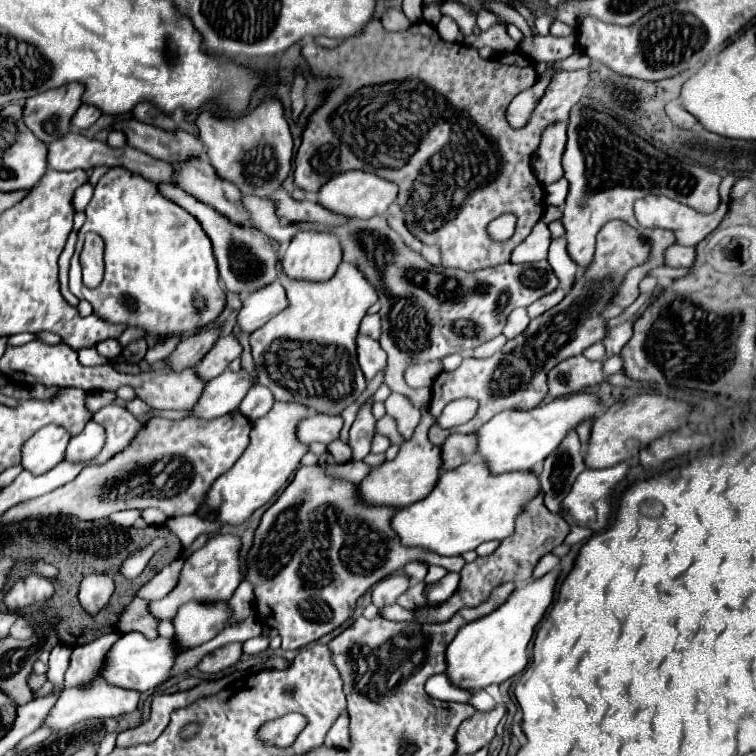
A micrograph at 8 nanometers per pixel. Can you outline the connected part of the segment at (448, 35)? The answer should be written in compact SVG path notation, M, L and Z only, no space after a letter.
M442 16L440 18L440 22L436 24L436 30L442 36L442 40L448 40L448 42L464 42L464 34L460 32L458 24L452 18L448 18L448 16Z

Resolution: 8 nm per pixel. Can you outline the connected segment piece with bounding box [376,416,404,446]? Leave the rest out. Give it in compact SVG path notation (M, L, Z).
M384 416L382 420L376 422L376 434L386 436L386 438L388 438L392 444L396 444L396 446L400 446L400 444L404 442L404 438L400 438L400 434L396 432L396 422L394 422L394 418L390 418L390 416Z

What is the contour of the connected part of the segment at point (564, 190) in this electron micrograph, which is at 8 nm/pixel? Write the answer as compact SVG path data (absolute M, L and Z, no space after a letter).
M560 178L558 182L546 186L546 204L564 206L566 196L568 196L568 182L564 178Z

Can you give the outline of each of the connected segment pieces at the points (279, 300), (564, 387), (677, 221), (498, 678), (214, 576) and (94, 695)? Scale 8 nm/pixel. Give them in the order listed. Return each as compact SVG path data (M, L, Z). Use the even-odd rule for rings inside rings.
M280 282L260 288L242 300L242 308L236 318L238 328L246 334L252 334L254 330L262 328L272 316L282 312L286 304L286 292Z
M574 356L560 362L548 374L548 386L550 386L548 396L560 398L560 396L576 394L588 386L600 384L602 380L604 374L600 362L590 362L584 356Z
M726 176L720 184L720 204L716 208L716 212L710 212L710 214L700 214L696 212L694 208L688 208L668 196L656 196L656 194L650 194L646 198L640 198L636 200L634 204L634 212L636 212L636 220L640 226L644 228L666 228L666 230L672 230L674 236L676 236L676 242L682 244L682 246L694 246L698 244L700 240L704 240L720 222L722 218L726 216L728 212L728 194L730 194L730 188L734 184L734 176Z
M550 572L534 582L528 582L526 586L516 588L508 602L504 602L492 614L464 624L446 650L448 668L444 674L448 680L462 690L474 692L490 684L502 684L504 680L520 674L528 662L528 644L534 628L552 604L556 578L558 572Z
M218 534L212 536L200 550L196 550L190 558L184 560L182 572L178 576L176 588L162 600L150 602L150 612L156 616L156 620L172 620L176 616L176 610L184 602L202 602L202 604L218 604L228 602L234 590L238 588L242 580L242 564L238 560L238 548L240 540L232 534Z
M98 674L98 678L94 680L94 684L90 688L62 690L62 694L56 700L52 712L48 712L48 716L44 718L42 728L50 728L52 732L58 732L58 730L64 730L72 724L78 724L80 720L86 720L86 718L110 718L110 716L120 716L120 714L126 714L126 712L134 712L138 708L138 700L140 700L138 692L110 686Z

